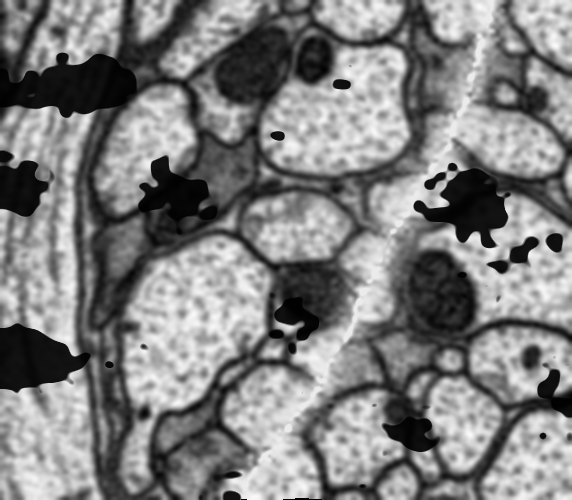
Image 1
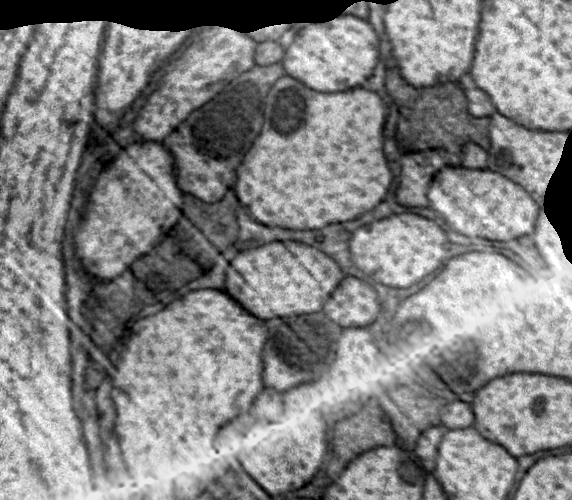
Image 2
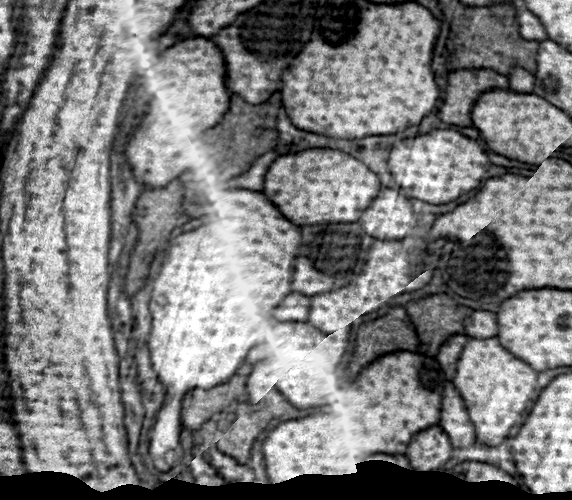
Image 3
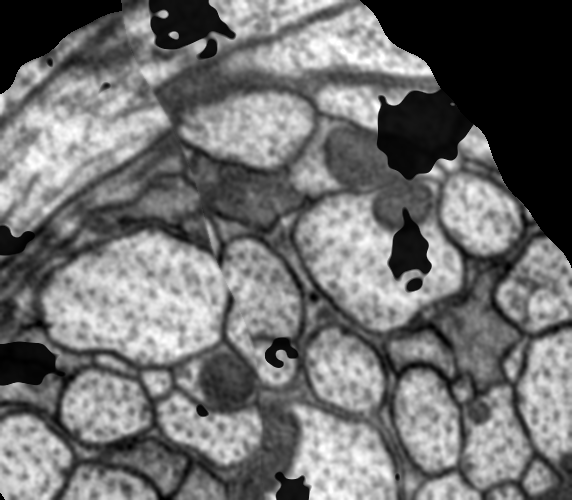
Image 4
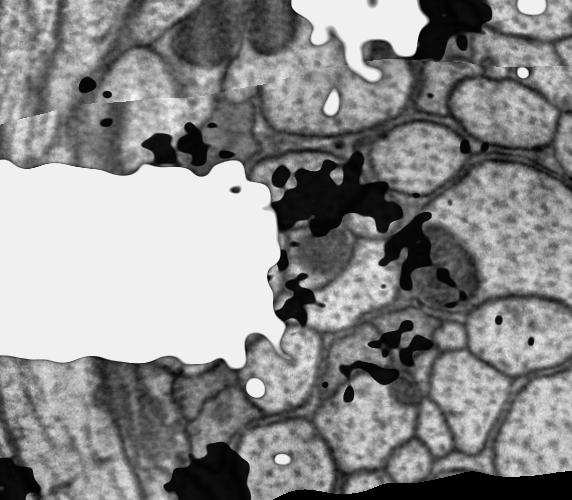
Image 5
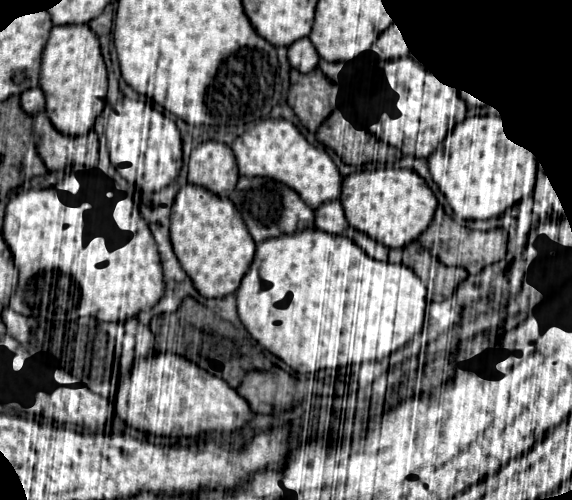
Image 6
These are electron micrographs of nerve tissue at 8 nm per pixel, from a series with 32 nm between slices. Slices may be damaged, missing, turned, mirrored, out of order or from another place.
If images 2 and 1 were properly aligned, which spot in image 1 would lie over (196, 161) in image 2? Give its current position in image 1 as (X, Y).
(219, 103)

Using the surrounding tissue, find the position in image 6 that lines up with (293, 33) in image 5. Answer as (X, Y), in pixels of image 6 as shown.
(53, 271)

